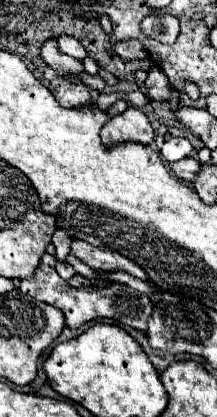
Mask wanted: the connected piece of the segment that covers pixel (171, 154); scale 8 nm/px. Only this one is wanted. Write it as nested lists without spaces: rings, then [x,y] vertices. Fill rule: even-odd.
[[[172,137],[160,147],[160,155],[168,163],[174,163],[174,161],[180,161],[180,159],[188,157],[192,151],[194,151],[194,147],[186,137]]]

